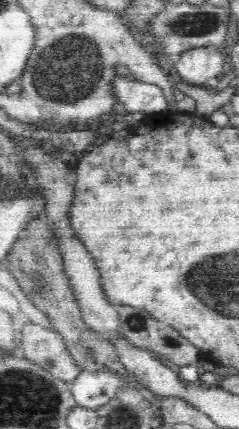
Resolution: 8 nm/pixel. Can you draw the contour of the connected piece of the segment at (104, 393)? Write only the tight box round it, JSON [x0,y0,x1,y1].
[69,371,124,409]

